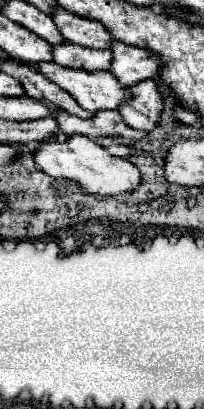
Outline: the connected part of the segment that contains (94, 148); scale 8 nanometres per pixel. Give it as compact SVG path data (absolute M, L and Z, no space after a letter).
M54 135L50 137L50 141L42 141L42 145L38 143L38 147L34 149L34 161L36 167L46 175L72 179L84 189L84 193L94 193L100 197L132 191L140 185L140 173L130 161L110 155L94 139L82 135L70 135L66 137L66 141L60 141L58 135Z

